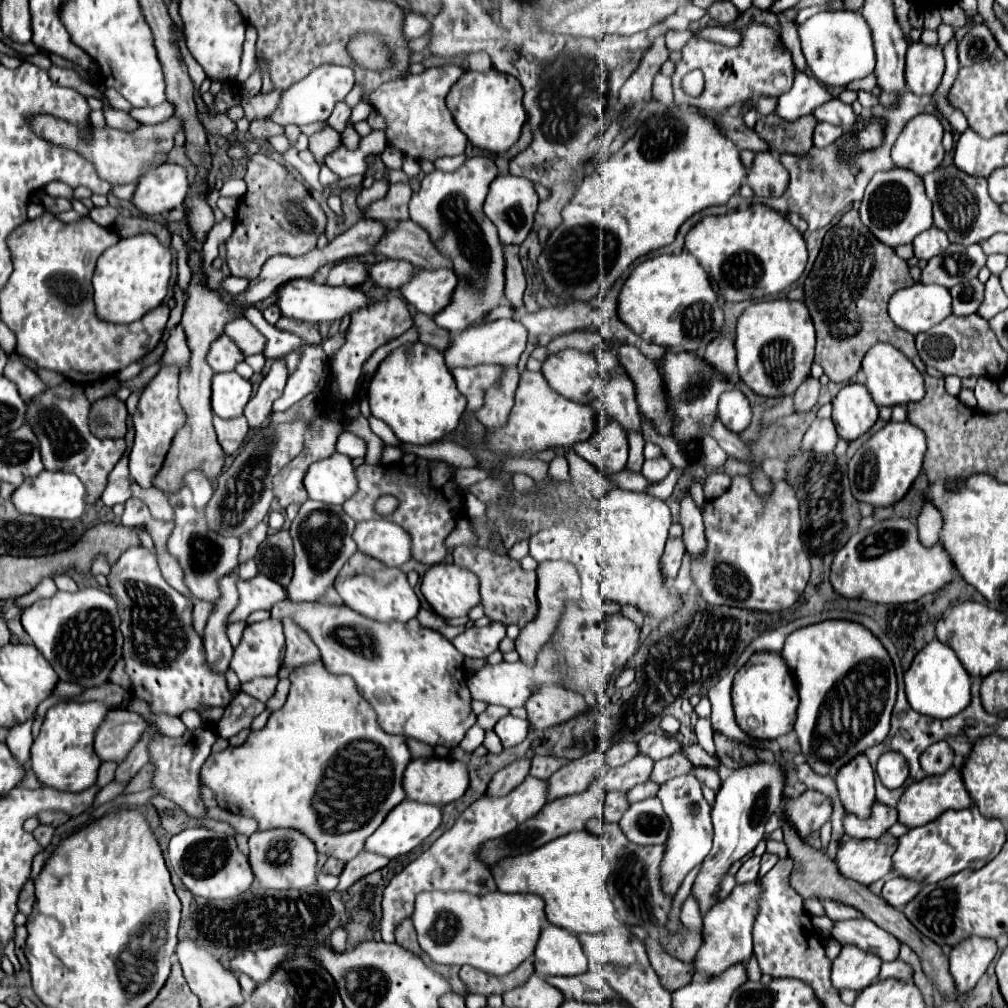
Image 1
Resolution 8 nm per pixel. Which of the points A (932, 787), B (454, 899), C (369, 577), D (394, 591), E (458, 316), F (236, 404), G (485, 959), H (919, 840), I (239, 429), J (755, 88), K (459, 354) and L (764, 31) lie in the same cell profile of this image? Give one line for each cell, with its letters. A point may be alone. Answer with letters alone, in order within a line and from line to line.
A
B G
C D
E
F
H
I
J L
K

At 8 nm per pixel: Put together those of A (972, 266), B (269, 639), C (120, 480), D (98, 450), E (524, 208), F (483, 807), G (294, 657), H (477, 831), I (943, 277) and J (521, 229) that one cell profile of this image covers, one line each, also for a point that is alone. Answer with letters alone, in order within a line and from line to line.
A I
B
C
D
E J
F H
G

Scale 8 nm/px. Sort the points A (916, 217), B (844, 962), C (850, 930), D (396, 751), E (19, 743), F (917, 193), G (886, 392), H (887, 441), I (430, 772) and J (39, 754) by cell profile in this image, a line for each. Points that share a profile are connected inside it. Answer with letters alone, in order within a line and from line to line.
A F
B
C
D
E
G
H
I
J

